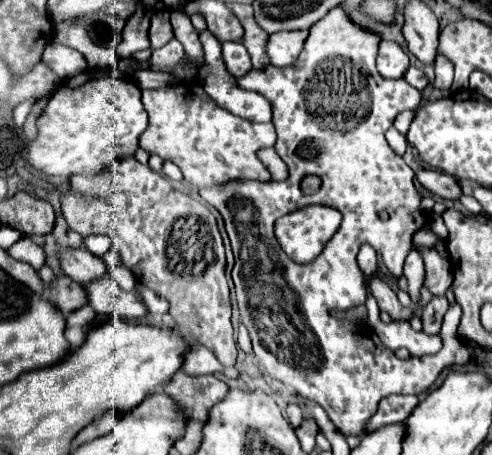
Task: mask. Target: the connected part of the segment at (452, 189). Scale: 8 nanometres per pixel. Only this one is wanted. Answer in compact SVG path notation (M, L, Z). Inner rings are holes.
M418 169L414 173L416 173L416 179L420 181L420 185L424 189L428 189L430 193L434 193L442 199L456 201L462 193L458 187L458 181L452 175L446 175L446 173L436 171L436 169Z

